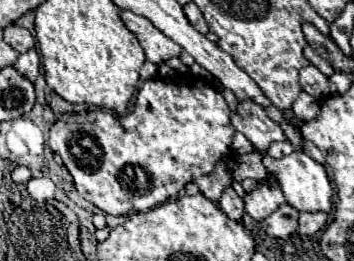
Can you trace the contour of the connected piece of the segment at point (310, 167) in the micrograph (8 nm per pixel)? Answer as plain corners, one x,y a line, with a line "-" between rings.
291,152
289,156
283,156
279,160
271,158
269,154
263,156
263,164
267,172
275,174
281,186
281,192
285,194
285,200
289,206
293,206
299,212
329,212
333,206
333,188
327,178
325,168
315,162
305,152

